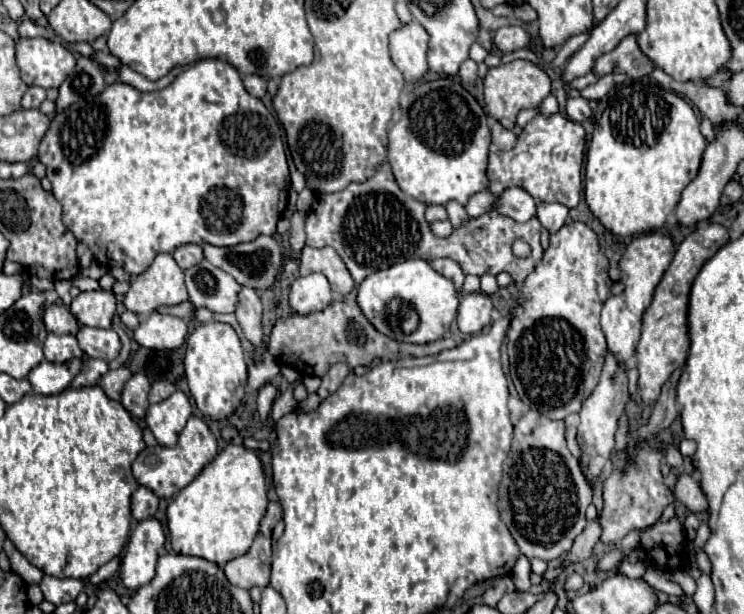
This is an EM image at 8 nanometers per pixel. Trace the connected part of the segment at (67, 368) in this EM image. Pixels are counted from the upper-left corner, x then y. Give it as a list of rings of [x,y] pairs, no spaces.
[[[43,360],[27,374],[27,380],[31,382],[33,392],[43,396],[53,396],[69,388],[71,380],[79,374],[79,370],[81,370],[81,360],[69,360],[63,364],[53,364]]]

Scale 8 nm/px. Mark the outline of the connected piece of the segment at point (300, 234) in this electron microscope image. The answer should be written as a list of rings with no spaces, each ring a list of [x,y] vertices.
[[[295,212],[291,216],[291,248],[295,252],[301,252],[305,246],[305,214]]]

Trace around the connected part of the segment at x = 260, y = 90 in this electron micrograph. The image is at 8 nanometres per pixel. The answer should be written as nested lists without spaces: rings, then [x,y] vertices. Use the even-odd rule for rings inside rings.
[[[243,76],[243,84],[247,92],[253,94],[255,98],[263,98],[267,92],[267,80],[261,76]]]

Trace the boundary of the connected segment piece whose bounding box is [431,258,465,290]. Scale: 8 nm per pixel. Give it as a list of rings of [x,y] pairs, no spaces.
[[[439,258],[439,260],[433,260],[431,266],[433,266],[439,274],[443,274],[445,278],[449,278],[457,290],[463,286],[465,274],[461,272],[461,268],[459,268],[457,262],[453,262],[453,260],[449,260],[449,258]]]

